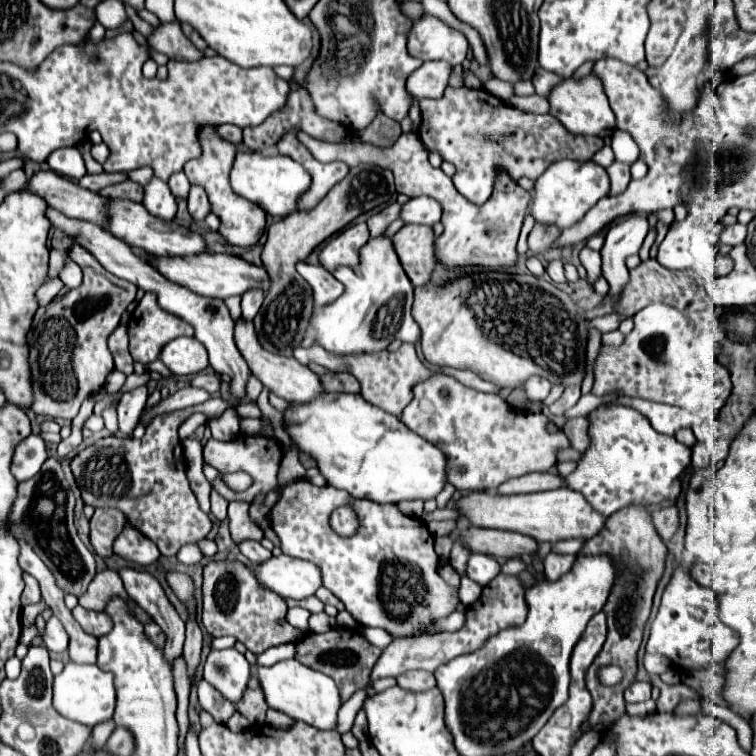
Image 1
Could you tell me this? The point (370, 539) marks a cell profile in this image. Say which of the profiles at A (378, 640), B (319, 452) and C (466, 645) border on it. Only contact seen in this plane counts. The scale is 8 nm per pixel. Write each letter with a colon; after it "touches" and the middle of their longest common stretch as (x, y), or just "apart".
A: touches (379, 627)
B: touches (360, 498)
C: touches (408, 635)

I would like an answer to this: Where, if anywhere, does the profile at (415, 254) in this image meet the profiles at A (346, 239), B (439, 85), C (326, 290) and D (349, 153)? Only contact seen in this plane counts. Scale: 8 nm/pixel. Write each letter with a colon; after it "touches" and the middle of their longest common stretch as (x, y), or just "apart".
A: apart
B: apart
C: apart
D: touches (434, 251)

